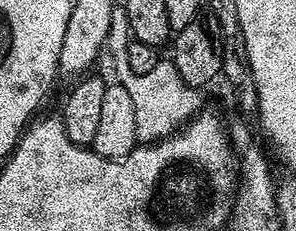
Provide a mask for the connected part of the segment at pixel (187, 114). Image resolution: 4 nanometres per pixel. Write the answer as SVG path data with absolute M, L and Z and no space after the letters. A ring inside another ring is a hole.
M114 21L109 30L107 51L113 54L113 67L117 70L116 82L123 89L127 89L131 102L135 104L135 133L138 144L156 143L157 140L164 139L166 135L172 135L174 131L193 118L195 91L194 88L185 86L171 61L159 61L155 65L155 69L151 69L151 73L142 75L131 73L125 60L125 48L129 46L130 42L130 36L123 33L122 24Z

